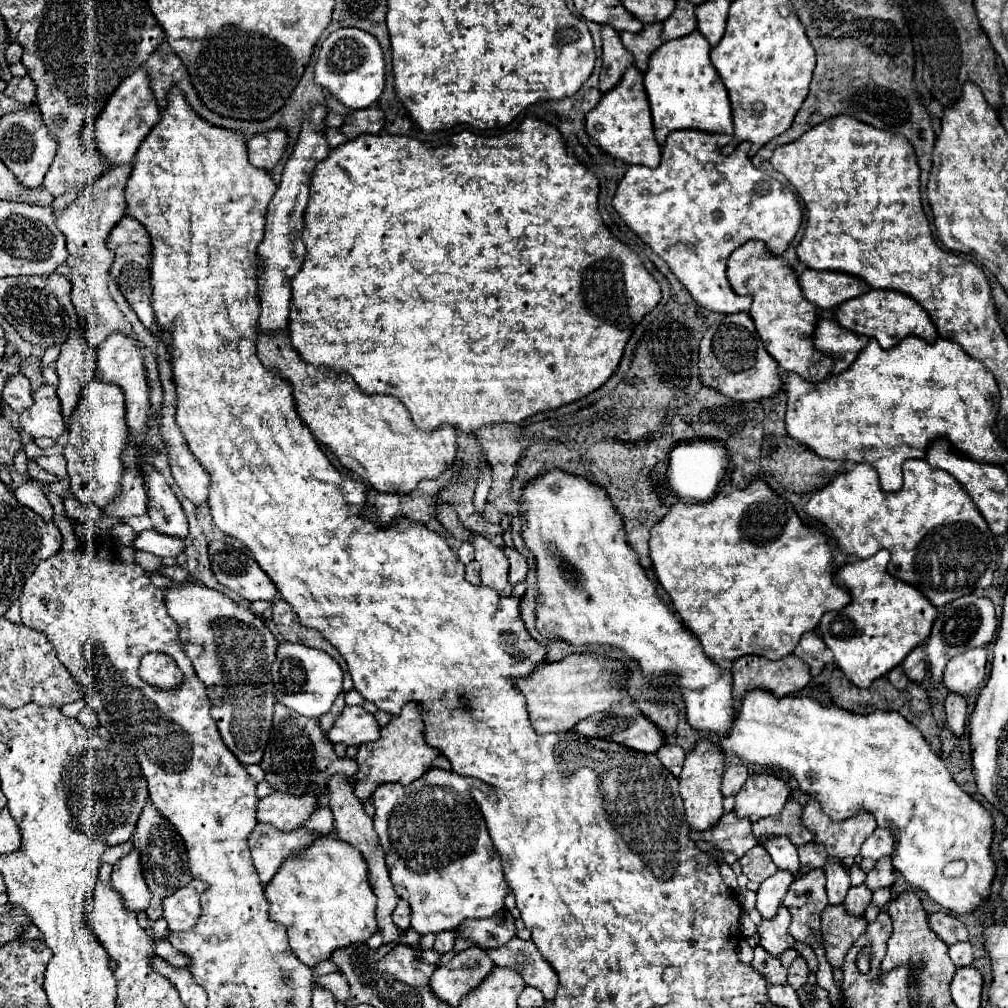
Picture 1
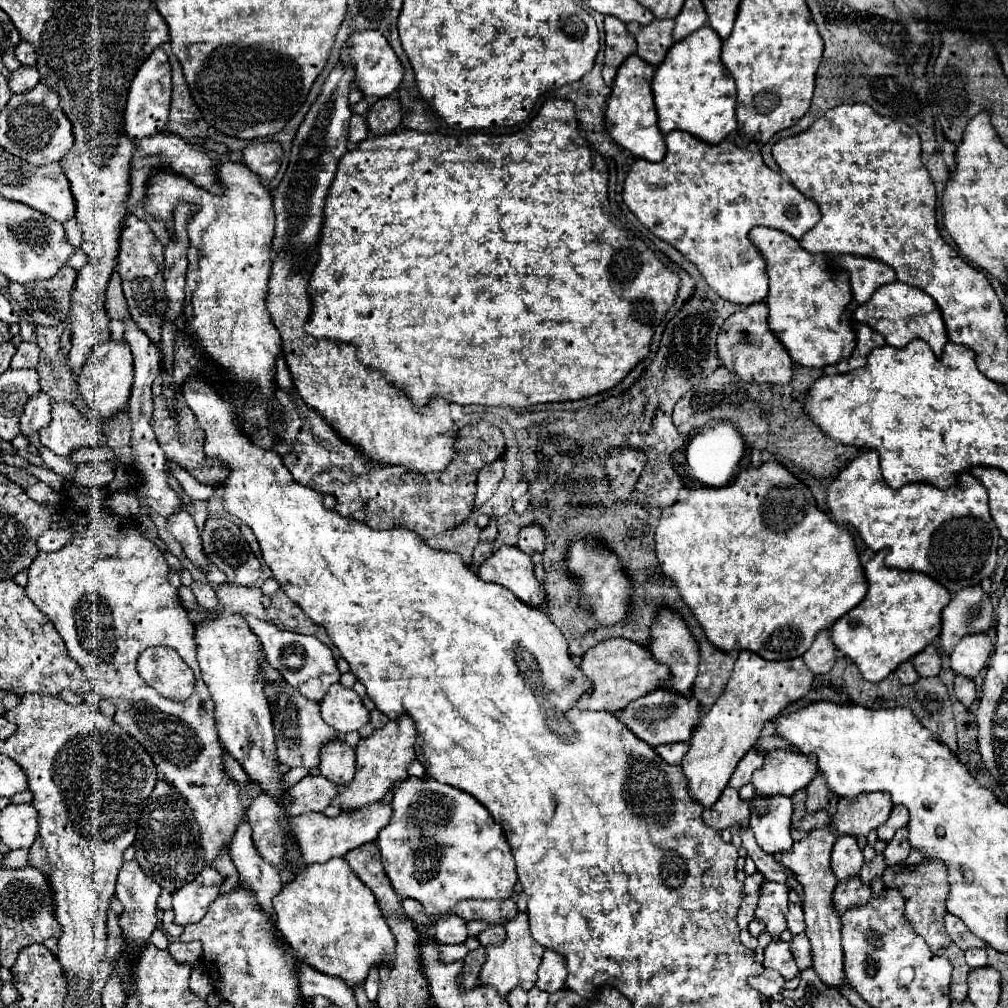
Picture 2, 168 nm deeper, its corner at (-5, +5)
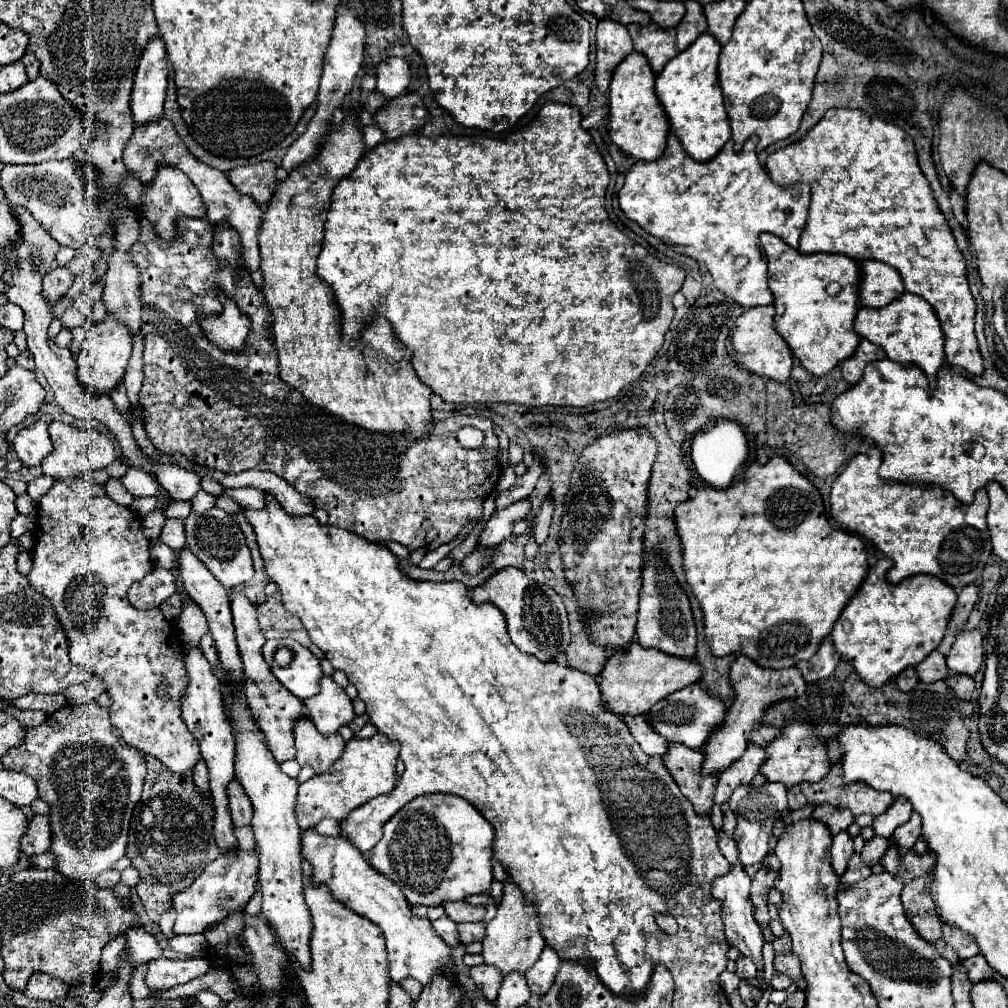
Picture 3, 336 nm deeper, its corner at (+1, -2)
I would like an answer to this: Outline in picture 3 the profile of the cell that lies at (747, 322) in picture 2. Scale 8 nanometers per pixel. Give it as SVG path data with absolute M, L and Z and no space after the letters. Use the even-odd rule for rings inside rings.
M754 306L750 310L746 310L736 324L732 326L730 334L728 334L728 354L734 358L734 362L748 370L750 374L758 374L758 376L766 376L774 382L784 382L790 376L790 370L794 366L792 360L792 352L788 348L788 344L784 342L784 338L774 330L772 326L772 316L774 316L774 306Z

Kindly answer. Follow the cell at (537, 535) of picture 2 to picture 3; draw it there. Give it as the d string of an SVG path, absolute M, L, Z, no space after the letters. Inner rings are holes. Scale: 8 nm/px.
M550 498L546 500L546 504L540 508L540 512L538 512L538 516L536 516L536 520L534 520L534 528L532 528L532 538L536 540L536 544L544 544L546 542L546 538L548 538L548 530L550 530L550 518L552 518L552 510L554 510L554 506L552 506L552 502L550 502Z

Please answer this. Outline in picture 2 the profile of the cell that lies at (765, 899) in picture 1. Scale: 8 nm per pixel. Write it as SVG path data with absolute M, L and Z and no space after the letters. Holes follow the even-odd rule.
M830 825L820 827L820 829L812 829L806 839L796 841L790 851L782 853L781 863L798 876L804 875L800 873L805 871L805 878L797 878L797 881L802 886L805 895L802 907L807 927L805 933L810 939L812 967L828 987L838 989L842 985L848 985L848 981L846 981L844 967L842 967L840 915L834 911L834 903L832 903L834 887L838 883L834 879L834 873L832 873L832 867L830 867L830 853L832 853L834 843L836 843L836 835L834 835L834 829Z

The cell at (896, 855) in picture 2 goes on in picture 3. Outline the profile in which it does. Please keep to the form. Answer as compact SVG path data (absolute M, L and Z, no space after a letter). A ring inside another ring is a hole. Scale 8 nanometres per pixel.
M912 812L912 818L904 824L896 828L896 834L892 834L890 838L890 846L898 848L898 854L906 854L912 850L912 846L916 844L916 840L920 838L920 816L916 812Z

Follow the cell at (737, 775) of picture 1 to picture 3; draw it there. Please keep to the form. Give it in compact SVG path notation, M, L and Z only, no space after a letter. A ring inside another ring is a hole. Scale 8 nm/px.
M750 744L748 750L744 752L744 756L738 762L734 762L728 770L724 770L724 774L720 774L716 794L714 794L714 802L718 806L722 806L730 800L732 792L738 786L748 786L752 782L752 778L758 774L764 758L766 758L764 748Z

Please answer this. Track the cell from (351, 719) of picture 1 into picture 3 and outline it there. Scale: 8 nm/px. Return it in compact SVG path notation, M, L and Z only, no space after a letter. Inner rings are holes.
M330 676L322 678L320 688L320 694L304 700L304 704L308 706L310 720L318 732L330 736L354 720L354 706L344 688L340 688Z

